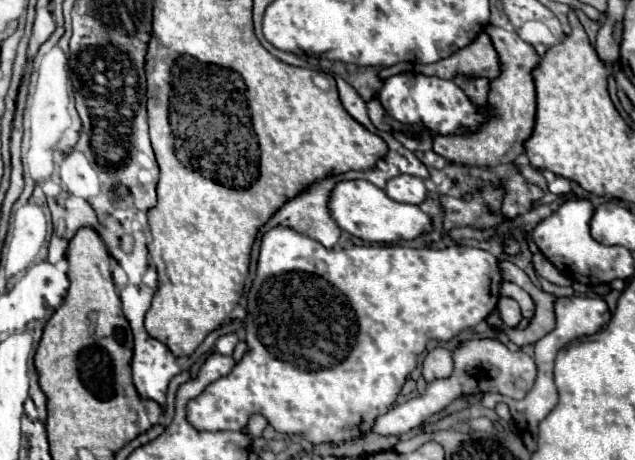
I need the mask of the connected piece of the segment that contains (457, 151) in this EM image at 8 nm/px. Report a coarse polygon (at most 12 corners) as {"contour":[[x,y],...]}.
{"contour":[[486,26],[500,60],[486,120],[434,136],[454,164],[492,168],[524,152],[540,58],[514,30]]}

